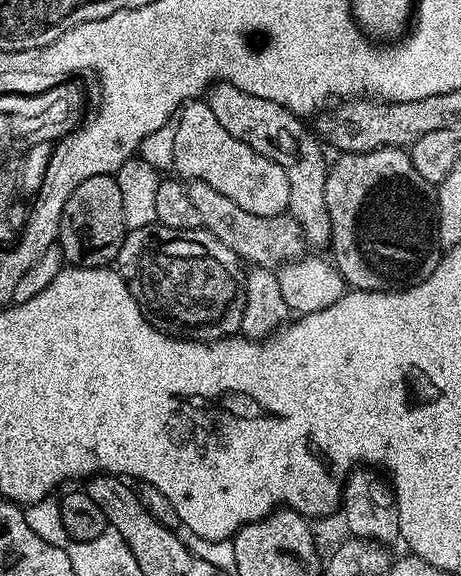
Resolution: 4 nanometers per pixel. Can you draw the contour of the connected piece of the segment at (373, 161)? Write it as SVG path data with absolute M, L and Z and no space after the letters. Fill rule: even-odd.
M375 148L369 152L346 152L337 157L323 181L332 231L330 260L345 285L362 292L387 292L425 280L442 255L437 241L437 189L414 170L411 155L404 148Z

